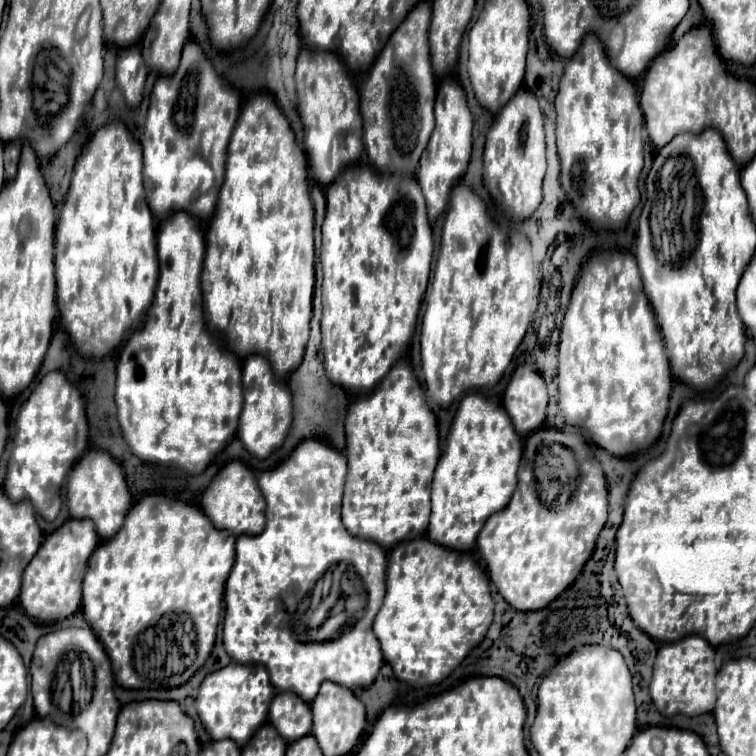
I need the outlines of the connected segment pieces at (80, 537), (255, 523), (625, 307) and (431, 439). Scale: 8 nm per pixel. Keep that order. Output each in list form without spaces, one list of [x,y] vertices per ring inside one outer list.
[[[66,521],[58,531],[48,535],[38,549],[36,557],[28,563],[22,577],[20,607],[24,613],[38,623],[54,623],[70,617],[80,609],[82,597],[82,577],[88,565],[88,557],[98,545],[92,521]]]
[[[240,461],[228,463],[206,487],[200,499],[202,513],[216,525],[216,529],[226,529],[232,535],[260,535],[264,531],[264,497],[256,485],[254,473]]]
[[[622,251],[594,255],[580,271],[560,333],[558,405],[566,425],[586,429],[590,441],[614,457],[636,455],[658,441],[668,415],[670,391],[672,373],[668,357],[654,313],[642,291],[636,259]]]
[[[398,361],[382,383],[362,397],[358,397],[346,417],[346,459],[348,475],[344,485],[342,523],[350,535],[374,541],[384,549],[392,549],[400,541],[422,537],[428,529],[430,517],[430,483],[440,457],[440,441],[436,419],[426,405],[424,389],[416,381],[408,361]]]

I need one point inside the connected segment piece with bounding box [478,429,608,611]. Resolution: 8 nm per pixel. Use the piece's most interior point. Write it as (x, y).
(532, 553)

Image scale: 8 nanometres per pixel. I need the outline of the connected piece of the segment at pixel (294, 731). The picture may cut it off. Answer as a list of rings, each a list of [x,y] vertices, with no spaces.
[[[278,693],[270,705],[270,719],[274,729],[284,737],[286,743],[306,737],[312,727],[312,713],[308,703],[304,703],[294,693]]]

